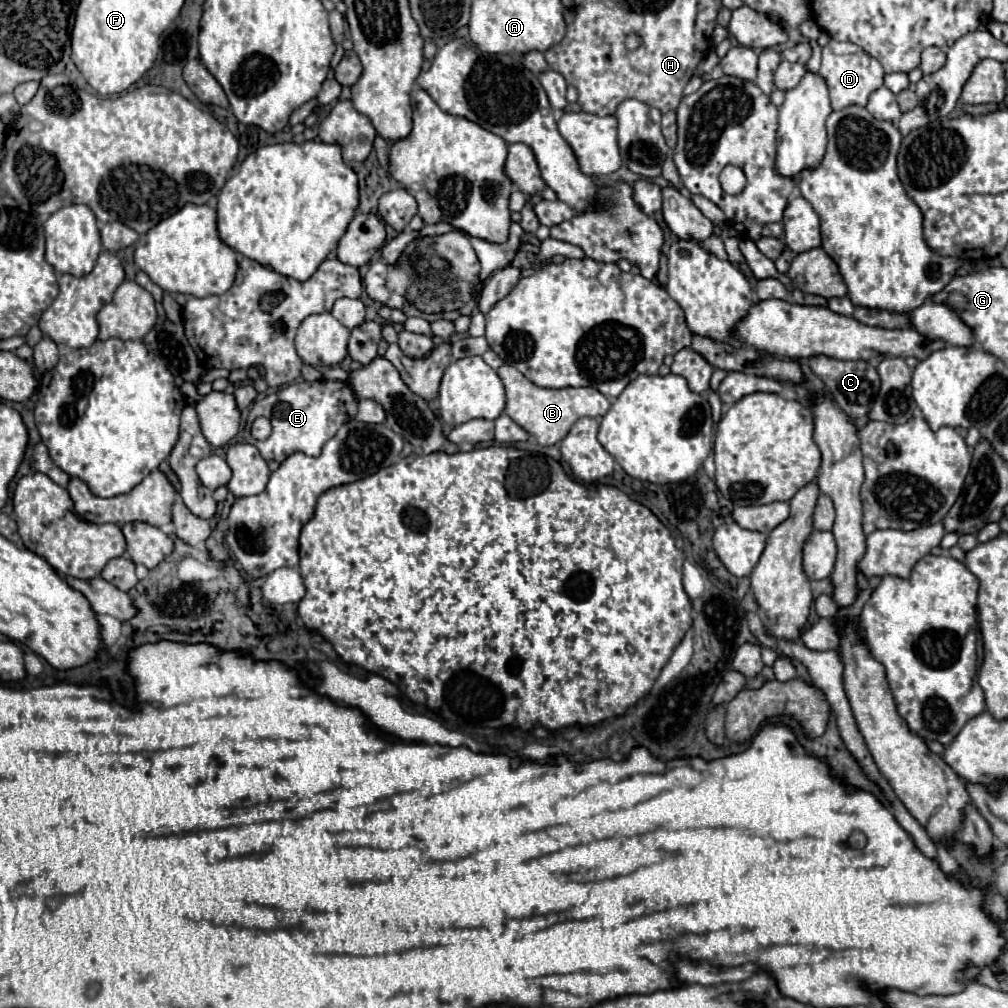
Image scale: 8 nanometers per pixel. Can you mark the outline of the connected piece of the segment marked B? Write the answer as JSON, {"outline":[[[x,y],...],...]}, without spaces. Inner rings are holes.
{"outline":[[[503,365],[497,369],[505,391],[507,391],[507,405],[505,413],[519,423],[529,435],[537,439],[539,445],[555,445],[559,443],[571,429],[571,425],[581,417],[603,417],[611,403],[609,399],[593,387],[563,387],[563,389],[545,389],[533,385],[525,375],[521,375],[515,367]]]}

